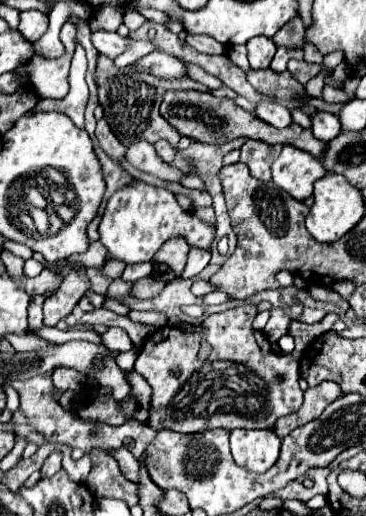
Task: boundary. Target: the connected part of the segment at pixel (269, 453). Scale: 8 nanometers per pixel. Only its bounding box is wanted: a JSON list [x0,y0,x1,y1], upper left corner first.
[230,429,282,473]

